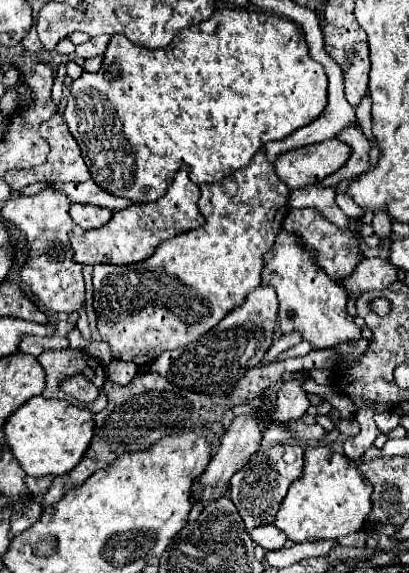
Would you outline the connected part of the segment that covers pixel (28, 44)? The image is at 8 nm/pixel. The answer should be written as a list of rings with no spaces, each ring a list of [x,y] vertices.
[[[33,26],[31,32],[29,32],[29,38],[25,38],[21,44],[23,44],[23,48],[25,48],[27,52],[39,52],[39,50],[43,50],[43,44],[41,44],[41,40],[39,40],[39,36],[37,36],[35,26]]]

